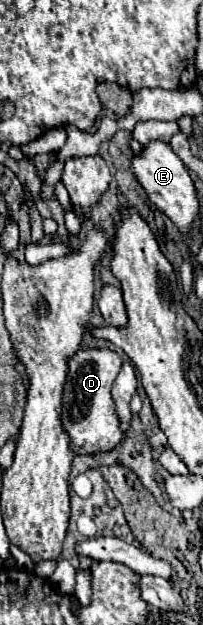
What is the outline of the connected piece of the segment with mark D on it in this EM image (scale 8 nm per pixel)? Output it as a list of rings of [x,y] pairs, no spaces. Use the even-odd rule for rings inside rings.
[[[110,348],[80,350],[68,364],[68,378],[64,386],[64,416],[62,428],[70,436],[70,446],[78,454],[96,454],[112,450],[122,442],[120,420],[114,410],[112,384],[122,368],[122,356]]]

